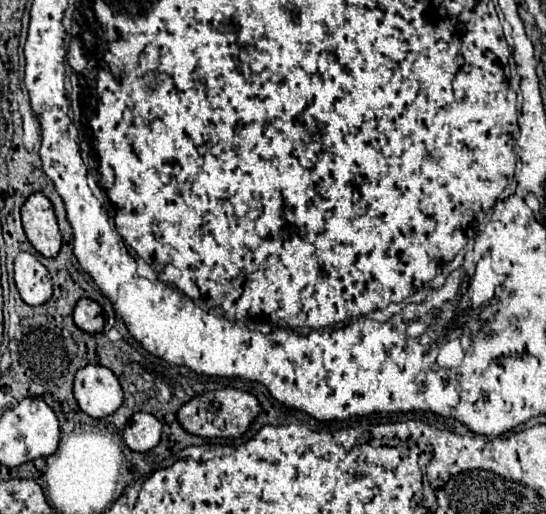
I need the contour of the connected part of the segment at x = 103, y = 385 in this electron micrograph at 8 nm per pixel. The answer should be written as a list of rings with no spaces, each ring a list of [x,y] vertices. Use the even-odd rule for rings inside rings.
[[[88,364],[76,372],[74,396],[78,406],[92,418],[104,418],[122,404],[122,388],[118,378],[100,364]]]

